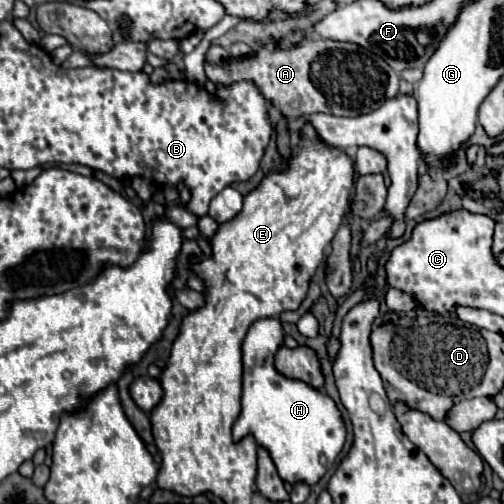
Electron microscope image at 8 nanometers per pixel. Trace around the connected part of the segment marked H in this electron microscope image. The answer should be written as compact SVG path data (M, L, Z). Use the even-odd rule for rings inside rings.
M261 318L251 324L241 346L241 414L233 424L233 438L241 440L245 434L253 434L257 444L269 450L283 480L315 484L339 456L347 430L341 412L329 396L305 382L283 378L275 370L273 358L283 346L283 338L285 332L279 318Z

